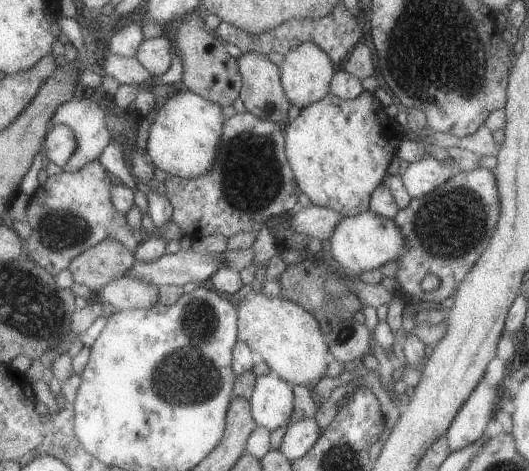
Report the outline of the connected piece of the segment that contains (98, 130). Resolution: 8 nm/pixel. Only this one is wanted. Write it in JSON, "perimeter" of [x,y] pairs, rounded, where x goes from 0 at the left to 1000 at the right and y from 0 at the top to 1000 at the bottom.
{"perimeter":[[[172,208],[129,212],[104,231],[95,265],[117,263],[130,270],[144,297],[144,316],[119,363],[146,365],[187,335],[197,312],[212,299],[198,253],[200,238]]]}

